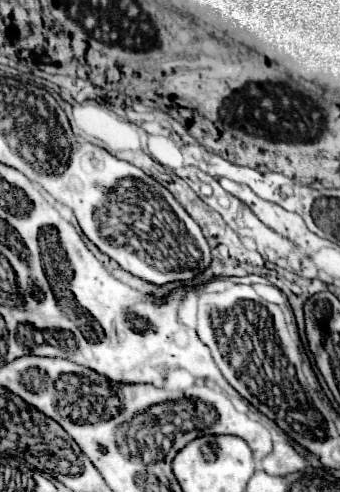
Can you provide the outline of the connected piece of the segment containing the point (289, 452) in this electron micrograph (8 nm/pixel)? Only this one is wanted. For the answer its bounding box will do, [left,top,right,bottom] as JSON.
[261,442,307,476]

